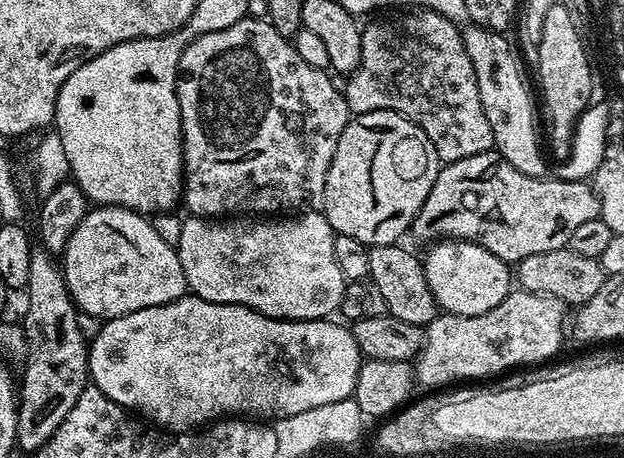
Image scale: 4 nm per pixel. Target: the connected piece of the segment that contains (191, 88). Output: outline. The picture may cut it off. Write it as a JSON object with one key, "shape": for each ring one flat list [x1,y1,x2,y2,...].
{"shape":[[243,16,240,22,235,22,232,26,223,26,220,30,211,30,208,34,200,33,190,42,183,50,183,55,179,61,179,73,177,75,177,100,181,108,181,128,183,129,183,197,182,201,187,202,188,215,197,218,218,219,220,216,287,216,292,212,319,212,323,209,323,201,325,200,325,180,329,176,329,164,333,164,333,152,337,152,337,140,341,140,341,132,345,132,349,121,349,111,347,109,347,100,342,89,339,90,331,83,332,75,330,73,318,70,317,68,309,68,309,64,305,64,305,60,301,60,301,56,297,56,294,45,288,39,281,36,281,32,277,32,277,28,273,28,270,22,250,16]]}

